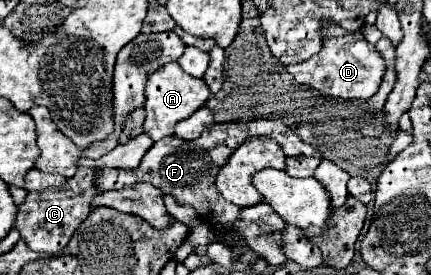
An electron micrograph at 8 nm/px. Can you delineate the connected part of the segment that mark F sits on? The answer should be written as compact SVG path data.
M255 119L255 121L247 121L247 123L215 123L207 131L203 131L203 135L197 141L177 141L177 137L173 137L173 135L163 137L145 153L145 157L137 169L97 169L95 187L99 191L111 191L111 189L123 189L123 187L135 185L135 183L151 183L157 189L161 189L163 193L173 195L177 199L177 203L193 207L199 213L199 217L203 219L203 223L209 225L211 229L225 231L225 233L237 237L239 245L233 247L233 255L235 255L235 259L239 259L239 255L243 253L243 247L247 245L245 239L237 231L233 231L233 225L239 223L241 209L237 205L227 203L221 197L221 193L215 187L215 175L221 169L221 165L225 165L227 159L233 155L233 151L245 139L255 137L255 135L265 135L265 137L275 139L287 157L319 155L319 159L321 159L321 153L317 149L303 143L293 133L293 129L285 127L279 119Z

